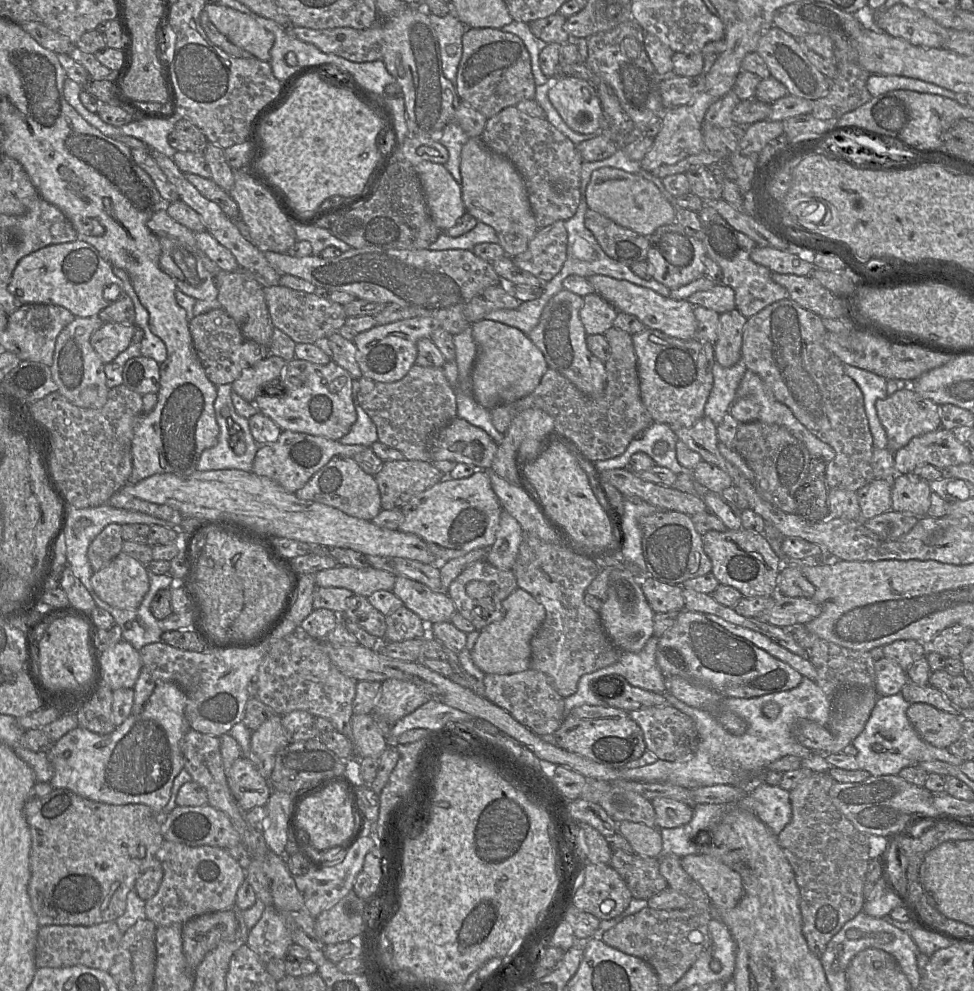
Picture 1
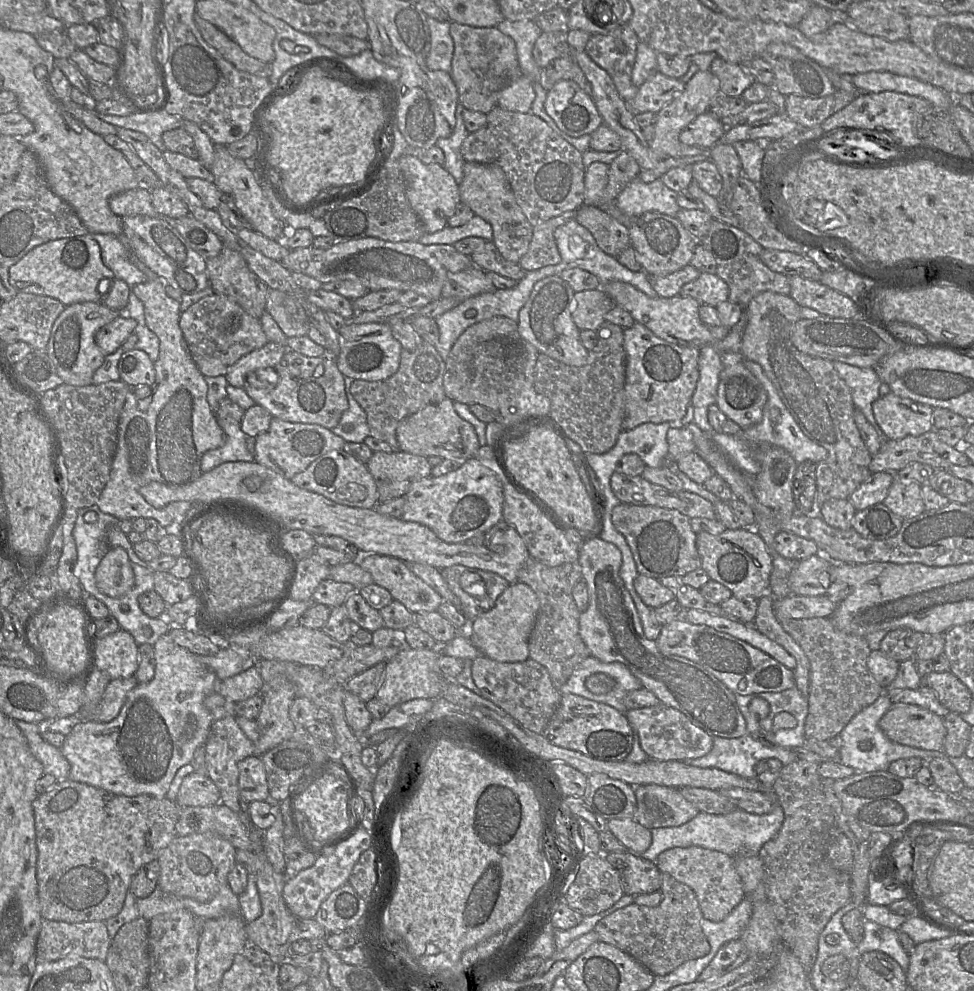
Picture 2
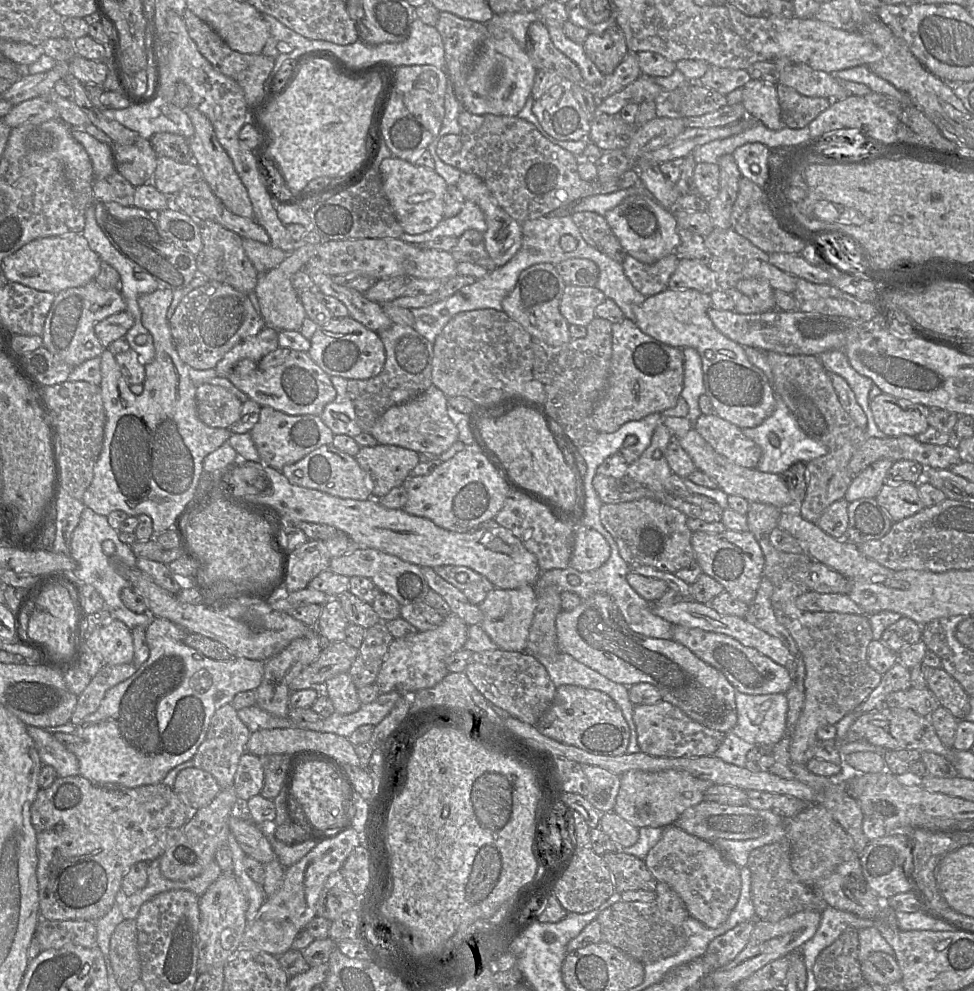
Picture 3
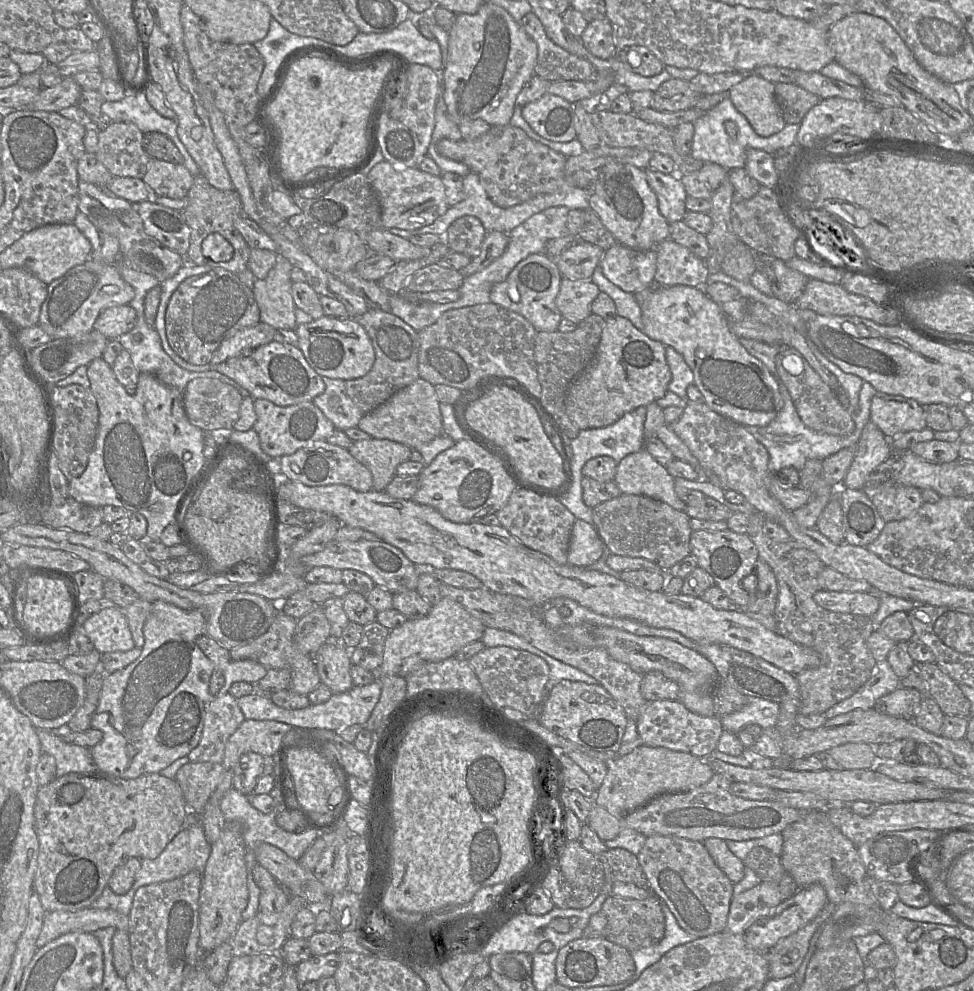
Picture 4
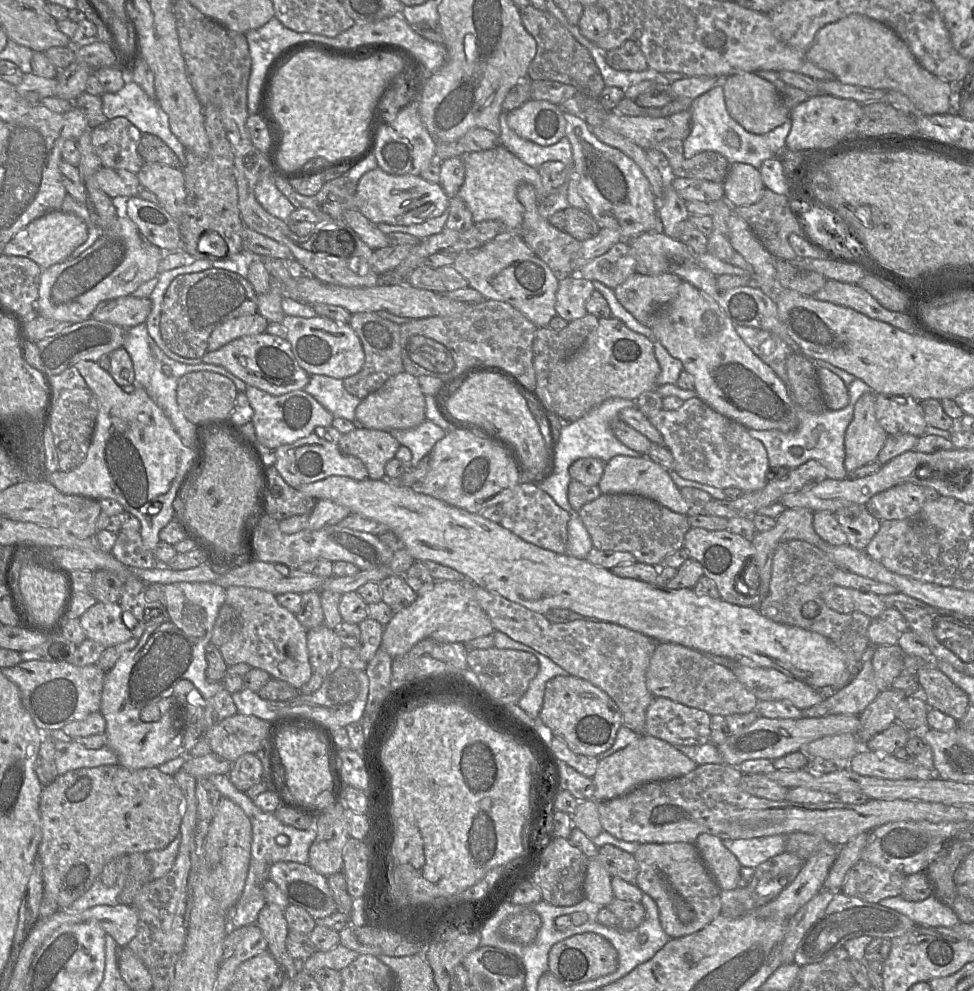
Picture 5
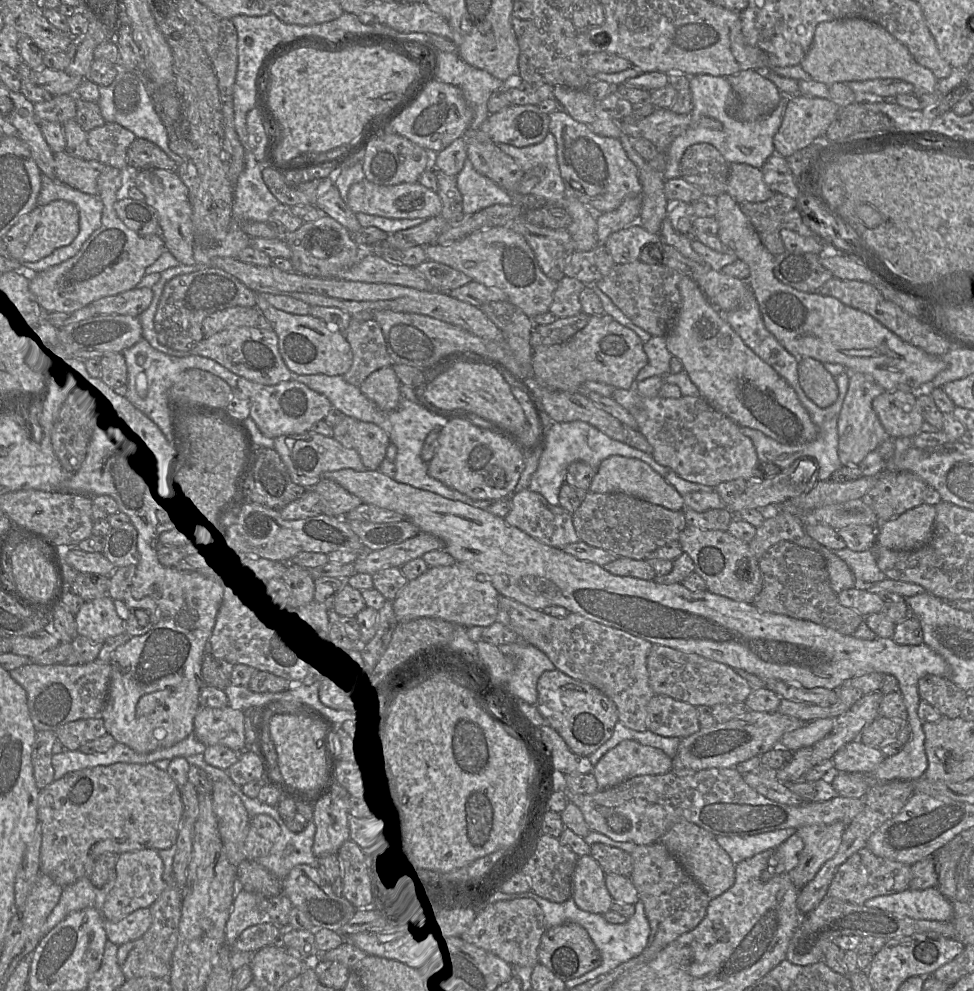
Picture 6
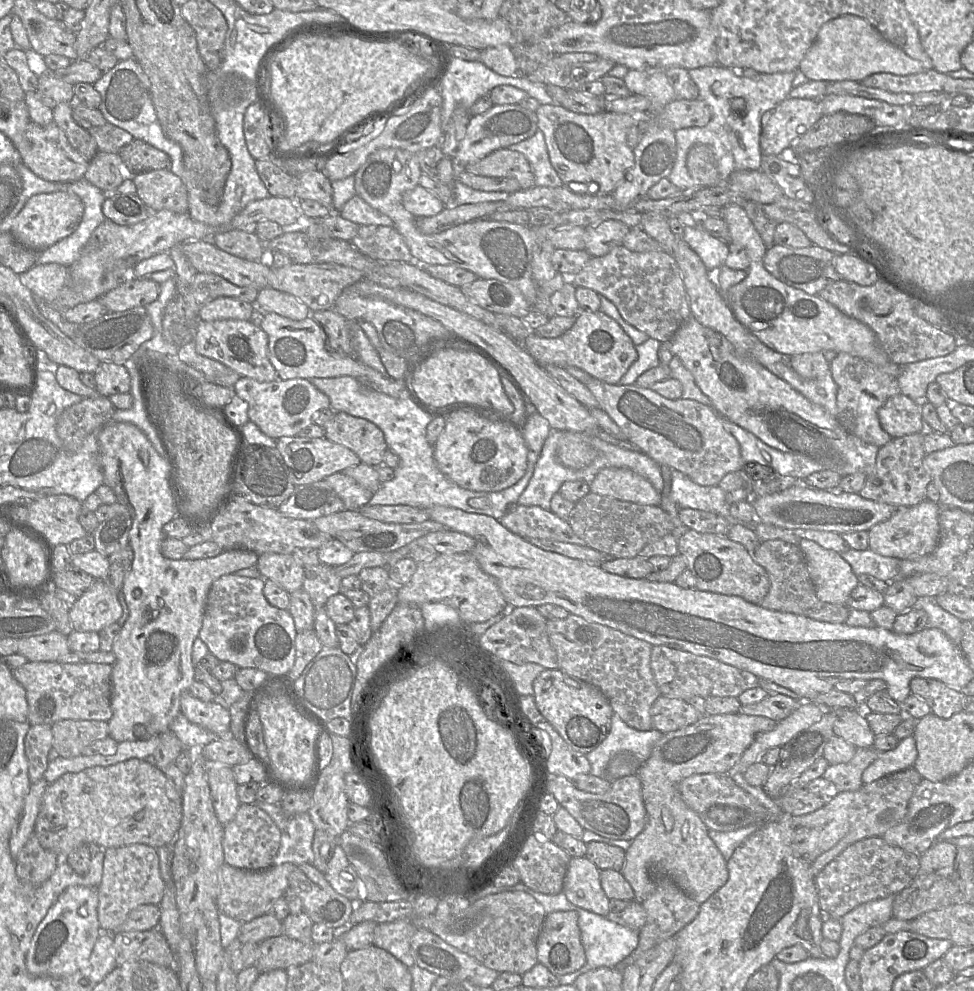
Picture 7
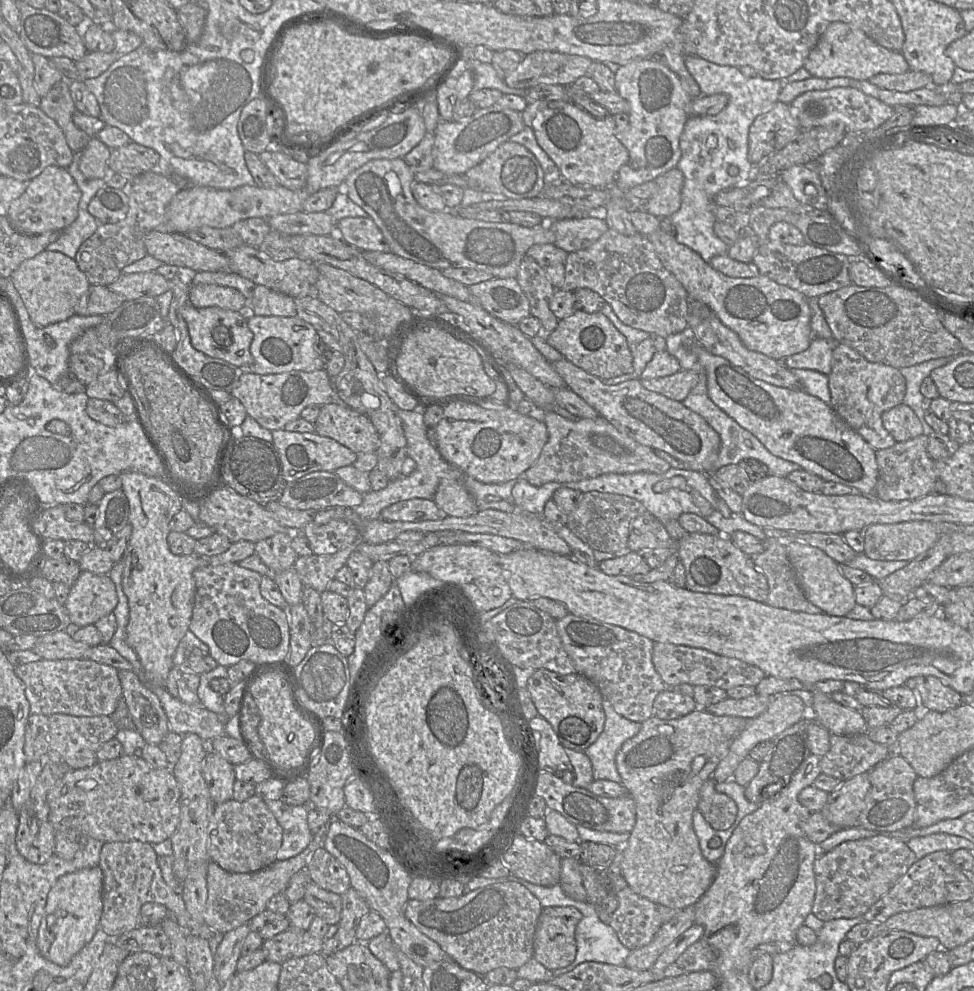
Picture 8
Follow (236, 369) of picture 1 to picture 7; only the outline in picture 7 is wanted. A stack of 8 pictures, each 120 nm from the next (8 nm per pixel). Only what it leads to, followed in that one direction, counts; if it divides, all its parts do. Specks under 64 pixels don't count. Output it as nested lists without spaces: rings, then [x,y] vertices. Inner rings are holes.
[[[198,272],[194,280],[188,290],[188,293],[186,294],[179,294],[177,292],[177,283],[176,283],[176,290],[175,295],[172,297],[172,299],[167,304],[165,310],[164,310],[164,316],[162,320],[162,335],[164,339],[177,347],[182,347],[189,342],[191,342],[193,339],[195,339],[196,330],[198,322],[200,321],[200,310],[201,308],[211,302],[212,300],[219,298],[219,297],[233,297],[242,301],[246,301],[249,303],[255,303],[257,299],[259,290],[253,288],[253,287],[240,287],[237,286],[228,280],[224,279],[223,277],[213,274],[213,273],[200,273]]]

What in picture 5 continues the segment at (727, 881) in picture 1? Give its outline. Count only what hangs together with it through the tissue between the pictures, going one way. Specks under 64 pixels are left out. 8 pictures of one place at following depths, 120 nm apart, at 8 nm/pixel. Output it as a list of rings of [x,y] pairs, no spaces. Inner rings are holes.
[[[684,842],[644,843],[633,855],[639,866],[636,885],[656,902],[661,925],[671,938],[693,934],[721,914],[721,890],[703,863],[694,844]]]

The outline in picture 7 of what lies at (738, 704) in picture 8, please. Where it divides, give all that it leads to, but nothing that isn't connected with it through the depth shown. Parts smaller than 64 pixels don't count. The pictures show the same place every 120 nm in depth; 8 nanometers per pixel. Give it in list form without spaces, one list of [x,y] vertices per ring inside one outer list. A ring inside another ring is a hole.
[[[769,693],[766,698],[758,703],[742,705],[738,713],[764,716],[779,722],[796,710],[800,703],[801,700],[799,699],[793,699],[782,694]]]

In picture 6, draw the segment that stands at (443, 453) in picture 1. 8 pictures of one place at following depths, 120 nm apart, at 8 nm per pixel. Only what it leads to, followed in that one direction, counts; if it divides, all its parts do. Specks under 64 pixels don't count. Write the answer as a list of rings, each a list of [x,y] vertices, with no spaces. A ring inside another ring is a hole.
[[[392,366],[374,371],[365,379],[360,389],[369,400],[385,412],[397,409],[403,398],[401,383]]]

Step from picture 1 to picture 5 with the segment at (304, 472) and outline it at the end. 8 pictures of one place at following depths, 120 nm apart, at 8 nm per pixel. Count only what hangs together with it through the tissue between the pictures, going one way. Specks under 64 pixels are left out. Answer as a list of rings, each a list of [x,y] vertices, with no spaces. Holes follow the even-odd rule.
[[[247,386],[244,393],[254,411],[252,423],[257,439],[260,444],[270,450],[276,450],[282,445],[291,444],[305,438],[314,433],[317,427],[332,426],[333,414],[304,390],[292,391],[281,396],[272,396],[256,387]]]

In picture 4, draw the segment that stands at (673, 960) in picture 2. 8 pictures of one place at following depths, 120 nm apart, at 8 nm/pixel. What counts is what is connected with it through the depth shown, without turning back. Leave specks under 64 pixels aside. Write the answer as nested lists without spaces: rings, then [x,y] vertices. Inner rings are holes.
[[[652,893],[645,900],[609,896],[602,906],[607,917],[605,938],[629,952],[658,944],[665,935],[665,916],[662,902]]]

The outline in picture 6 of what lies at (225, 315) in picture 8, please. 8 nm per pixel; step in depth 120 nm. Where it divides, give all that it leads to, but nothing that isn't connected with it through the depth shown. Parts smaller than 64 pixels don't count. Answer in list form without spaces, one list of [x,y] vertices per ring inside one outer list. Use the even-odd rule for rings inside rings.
[[[229,327],[210,337],[204,337],[189,351],[191,355],[210,358],[239,377],[262,385],[276,385],[293,379],[294,374],[285,364],[278,348],[274,330],[257,327]]]

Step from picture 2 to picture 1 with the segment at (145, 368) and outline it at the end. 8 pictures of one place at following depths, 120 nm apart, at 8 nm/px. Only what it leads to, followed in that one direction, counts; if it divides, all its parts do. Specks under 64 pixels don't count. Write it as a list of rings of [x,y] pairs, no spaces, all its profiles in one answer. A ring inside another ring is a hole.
[[[143,355],[129,359],[123,368],[123,384],[141,396],[154,393],[157,394],[160,388],[160,365],[152,358]]]

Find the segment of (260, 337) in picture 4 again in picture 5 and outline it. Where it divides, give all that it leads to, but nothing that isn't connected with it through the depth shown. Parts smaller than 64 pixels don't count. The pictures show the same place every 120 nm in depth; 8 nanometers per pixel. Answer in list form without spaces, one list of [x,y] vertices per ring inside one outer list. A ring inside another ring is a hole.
[[[259,313],[228,320],[211,333],[207,351],[216,351],[229,342],[244,336],[266,333],[268,323],[268,320]]]

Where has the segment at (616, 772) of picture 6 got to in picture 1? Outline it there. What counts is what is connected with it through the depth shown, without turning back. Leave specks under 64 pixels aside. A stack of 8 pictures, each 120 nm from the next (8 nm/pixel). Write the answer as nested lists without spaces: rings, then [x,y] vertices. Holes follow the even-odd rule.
[[[671,798],[651,800],[658,829],[677,828],[687,824],[693,816],[693,806]]]

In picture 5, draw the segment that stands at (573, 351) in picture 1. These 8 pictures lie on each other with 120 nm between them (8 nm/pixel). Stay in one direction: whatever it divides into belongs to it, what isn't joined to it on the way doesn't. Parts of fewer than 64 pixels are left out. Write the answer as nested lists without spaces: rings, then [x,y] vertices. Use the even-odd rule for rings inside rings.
[[[505,231],[504,235],[497,236],[479,248],[458,253],[452,266],[467,279],[468,287],[479,291],[484,299],[508,303],[538,328],[548,327],[551,319],[557,315],[555,303],[559,280],[548,265],[527,245],[519,231]]]

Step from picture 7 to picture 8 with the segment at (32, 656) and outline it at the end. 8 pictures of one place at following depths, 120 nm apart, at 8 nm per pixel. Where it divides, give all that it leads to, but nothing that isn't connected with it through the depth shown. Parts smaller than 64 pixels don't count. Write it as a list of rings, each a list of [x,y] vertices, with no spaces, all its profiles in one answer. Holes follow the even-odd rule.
[[[64,630],[53,634],[38,637],[32,650],[42,659],[83,659],[85,652],[90,648],[84,642],[72,639]]]

